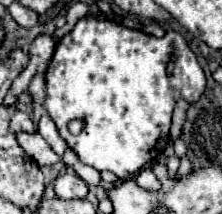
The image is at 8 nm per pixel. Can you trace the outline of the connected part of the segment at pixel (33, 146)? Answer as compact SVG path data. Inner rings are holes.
M18 133L16 137L18 137L18 141L22 143L24 151L26 151L38 165L54 165L54 163L62 161L62 157L52 151L52 147L42 139L40 133L32 133L32 135L28 135L28 133Z

